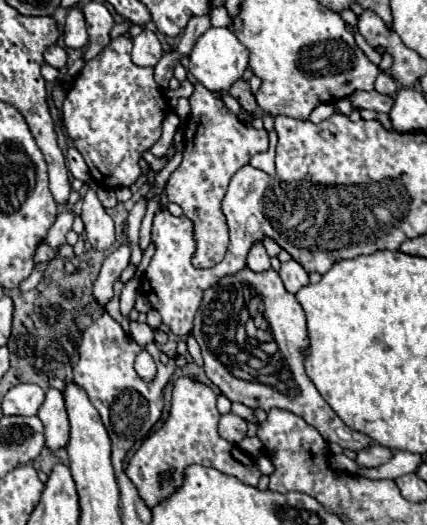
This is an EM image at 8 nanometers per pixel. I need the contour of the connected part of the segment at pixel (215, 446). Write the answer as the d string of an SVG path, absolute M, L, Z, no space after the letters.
M179 378L175 382L167 422L143 442L143 446L133 454L125 468L127 478L131 478L135 484L147 508L155 508L171 494L175 494L183 486L185 470L193 464L213 466L219 472L231 474L249 486L257 486L261 472L255 460L247 456L239 446L229 444L217 434L217 422L221 414L217 412L215 400L215 392L205 384L193 382L191 378Z

